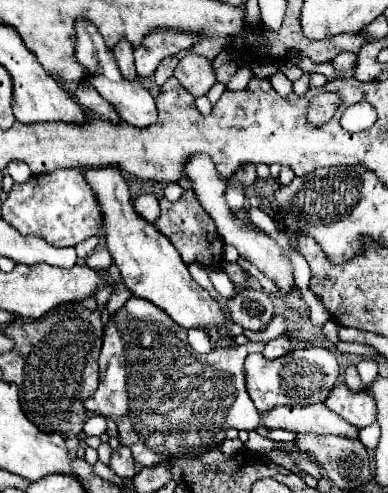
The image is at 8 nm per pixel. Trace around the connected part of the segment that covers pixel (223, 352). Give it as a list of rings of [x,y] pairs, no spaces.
[[[130,296],[128,302],[110,316],[104,328],[104,342],[98,356],[100,384],[98,390],[84,400],[88,412],[112,418],[118,426],[118,440],[122,446],[132,450],[132,456],[142,466],[168,464],[172,458],[196,458],[216,446],[226,438],[228,428],[236,430],[256,430],[258,426],[282,428],[296,434],[348,434],[358,436],[354,426],[348,426],[340,416],[330,412],[330,408],[320,402],[312,406],[288,406],[276,408],[274,414],[256,414],[248,392],[244,390],[244,358],[248,352],[262,352],[264,342],[246,342],[236,348],[216,348],[208,354],[198,354],[186,340],[186,330],[178,326],[164,310],[154,306],[150,300]]]

